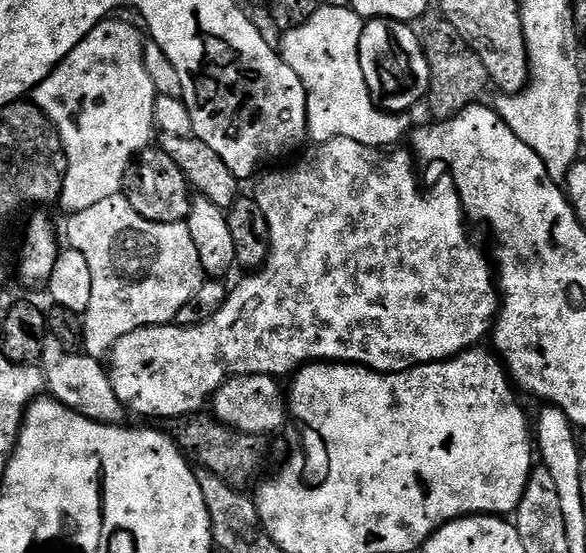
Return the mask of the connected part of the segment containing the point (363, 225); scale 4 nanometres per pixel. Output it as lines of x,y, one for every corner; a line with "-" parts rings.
338,137
338,138
336,138
336,139
335,139
335,140
332,140
332,141
328,141
328,142
326,142
326,143
319,143
319,144
318,144
318,145
317,145
317,146
314,146
314,147
311,147
311,148
312,148
312,150
311,150
311,152
310,152
310,153
308,153
308,154
307,154
307,156
306,156
306,157
304,157
304,158
303,158
303,160
298,160
298,161
296,161
296,162
295,162
295,164
294,164
294,168
290,168
290,169
288,169
288,170
287,170
287,172
270,172
270,173
268,173
268,174
267,174
267,176
266,176
266,177
264,177
264,178
263,178
263,180
262,180
262,181
260,181
260,182
259,182
259,184
258,184
258,189
256,189
256,190
255,190
255,192
252,192
252,198
253,198
253,199
254,199
254,201
256,201
256,202
257,202
257,204
258,204
258,205
259,205
259,206
260,206
260,210
264,210
264,218
268,218
268,226
269,226
269,227
270,227
270,256
269,256
269,257
268,257
268,259
267,259
267,260
266,260
266,262
265,262
265,264
263,264
263,265
262,265
262,267
261,267
261,269
260,269
260,270
258,270
258,271
255,271
255,272
254,272
254,273
253,273
253,274
250,274
250,275
247,275
247,276
250,276
250,277
248,277
248,278
247,278
247,280
242,280
242,281
240,281
240,282
239,282
239,284
238,284
238,285
236,285
236,286
235,286
235,288
233,288
233,287
231,287
231,288
230,288
230,289
229,289
229,292
228,292
228,295
227,295
227,297
226,297
226,305
225,305
225,306
224,306
224,307
223,307
223,308
222,308
222,309
221,309
221,310
220,310
220,314
212,314
212,318
211,318
211,319
210,319
210,320
209,320
209,321
208,321
208,322
204,322
204,323
203,323
203,324
200,324
200,325
198,325
198,327
197,327
197,328
181,328
181,326
180,326
180,325
178,325
178,323
176,323
176,322
175,322
175,323
172,323
172,324
157,324
157,325
156,325
156,326
152,326
152,327
151,327
151,328
141,328
141,329
140,329
140,330
136,330
136,331
135,331
135,332
133,332
133,333
132,333
132,334
124,334
124,338
120,338
120,339
119,339
119,340
118,340
118,341
117,341
117,342
116,342
116,343
114,343
114,348
113,348
113,350
112,350
112,351
110,351
110,355
109,355
109,357
108,357
108,371
109,371
109,373
110,373
110,381
111,381
111,382
112,382
112,390
116,390
116,398
120,398
120,402
121,402
121,403
122,403
122,404
125,404
125,405
126,405
126,407
127,407
127,409
129,409
129,411
130,411
130,412
131,412
131,413
134,413
134,412
139,412
139,414
140,414
140,415
142,415
142,416
171,416
171,418
177,418
177,417
180,417
180,416
186,416
186,415
188,415
188,413
189,413
189,412
200,412
200,411
203,411
203,409
205,409
205,408
206,408
206,407
207,407
207,405
209,405
209,404
210,404
210,403
211,403
211,400
212,400
212,397
213,397
213,395
214,395
214,393
215,393
215,392
217,392
217,391
218,391
218,388
219,388
219,387
220,387
220,386
221,386
221,385
222,385
222,384
223,384
223,383
224,383
224,381
226,381
226,380
227,380
227,378
228,378
228,377
231,377
231,376
272,376
272,377
275,377
275,378
283,378
283,377
282,377
282,376
286,376
286,375
287,375
287,376
286,376
286,377
289,377
289,376
290,376
290,375
291,375
291,374
293,374
293,373
295,373
295,372
297,372
297,371
298,371
298,369
299,369
299,368
301,368
301,367
302,367
302,365
303,365
303,364
316,364
316,363
319,363
319,362
337,362
337,363
339,363
339,364
356,364
356,365
359,365
359,366
361,366
361,367
364,367
364,368
368,368
368,369
370,369
370,371
372,371
372,372
403,372
403,371
404,371
404,370
408,370
408,369
409,369
409,368
415,368
415,366
416,366
416,365
418,365
418,364
434,364
434,363
435,363
435,362
436,362
436,361
437,361
437,360
449,360
449,359
450,359
450,357
451,357
451,356
459,356
459,354
460,354
460,353
462,353
462,352
464,352
464,351
466,351
466,349
468,349
468,348
472,348
472,347
475,347
475,346
478,346
478,345
481,345
481,344
482,344
482,343
483,343
483,341
482,341
482,339
484,339
484,338
485,338
485,336
486,336
486,339
487,339
487,336
488,336
488,333
489,333
489,332
490,332
490,331
491,331
491,329
493,329
493,327
494,327
494,321
495,321
495,320
497,320
497,318
498,318
498,309
499,309
499,307
500,307
500,293
499,293
499,290
498,290
498,286
497,286
497,283
496,283
496,272
495,272
495,269
494,269
494,268
493,268
493,267
492,267
492,264
491,264
491,261
490,261
490,260
489,260
489,259
488,259
488,256
487,256
487,260
488,260
488,261
486,261
486,256
485,256
485,254
484,254
484,253
482,253
482,252
481,252
481,250
480,250
480,249
478,249
478,248
477,248
477,246
476,246
476,245
474,245
474,244
473,244
473,242
472,242
472,241
470,241
470,232
469,232
469,230
468,230
468,229
466,229
466,224
467,224
467,225
468,225
468,217
467,217
467,215
466,215
466,213
465,213
465,212
463,212
463,210
462,210
462,199
461,199
461,198
460,198
460,194
459,194
459,193
458,193
458,191
456,191
456,189
455,189
455,188
454,188
454,185
453,185
453,183
450,183
450,182
446,182
446,185
444,185
444,186
443,186
443,188
434,188
434,189
432,189
432,190
431,190
431,192
421,192
421,190
420,190
420,189
418,189
418,172
417,172
417,170
416,170
416,169
414,169
414,164
415,164
415,165
416,165
416,160
415,160
415,157
414,157
414,156
413,156
413,155
411,155
411,153
410,153
410,152
409,152
409,151
407,151
407,152
408,152
408,153
406,153
406,152
396,152
396,151
398,151
398,150
383,150
383,149
381,149
381,148
369,148
369,147
368,147
368,146
366,146
366,145
361,145
361,144
360,144
360,142
356,142
356,141
353,141
353,140
352,140
352,138
344,138
344,137

